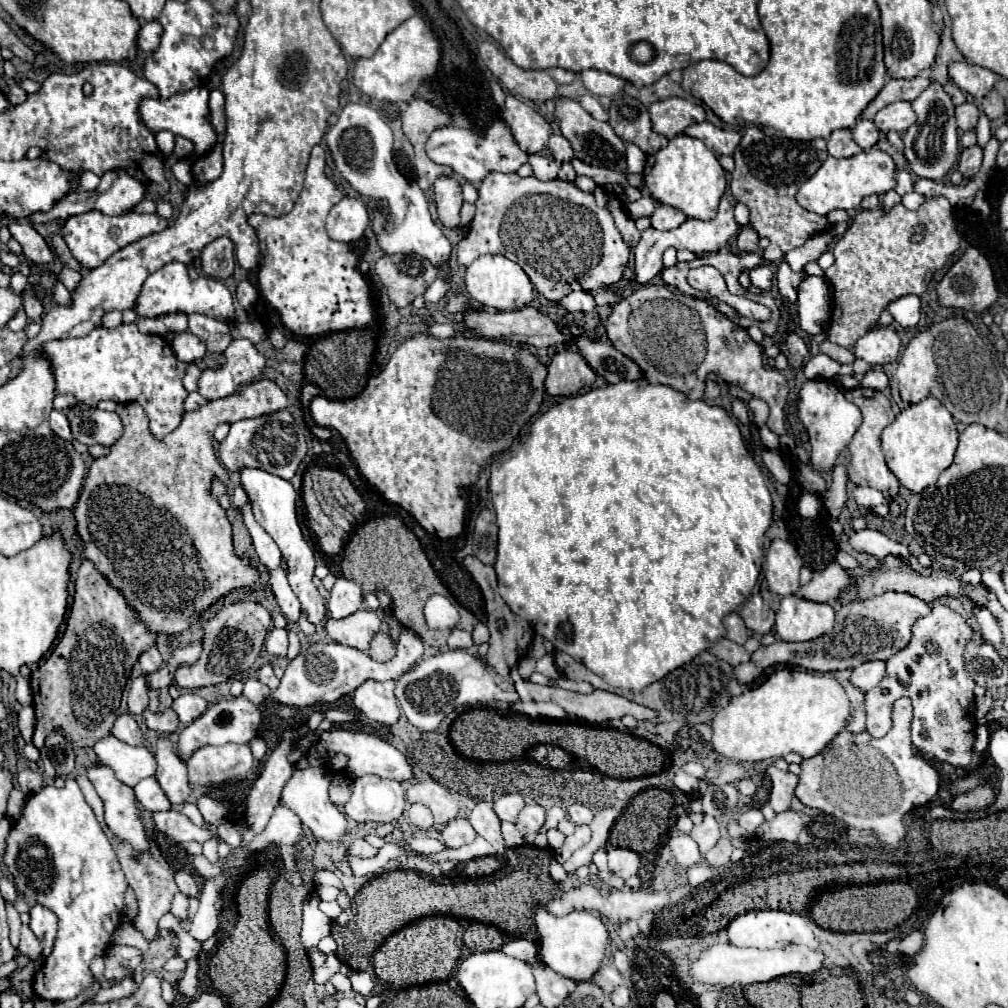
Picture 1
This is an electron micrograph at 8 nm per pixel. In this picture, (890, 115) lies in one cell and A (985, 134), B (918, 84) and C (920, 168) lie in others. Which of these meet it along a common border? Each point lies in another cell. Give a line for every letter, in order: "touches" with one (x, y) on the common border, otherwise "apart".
A: apart
B: touches (891, 103)
C: touches (916, 117)

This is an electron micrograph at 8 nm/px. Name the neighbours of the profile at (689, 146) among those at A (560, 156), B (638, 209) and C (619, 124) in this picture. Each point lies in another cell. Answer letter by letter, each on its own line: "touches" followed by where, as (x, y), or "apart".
A: apart
B: touches (650, 196)
C: touches (659, 149)

